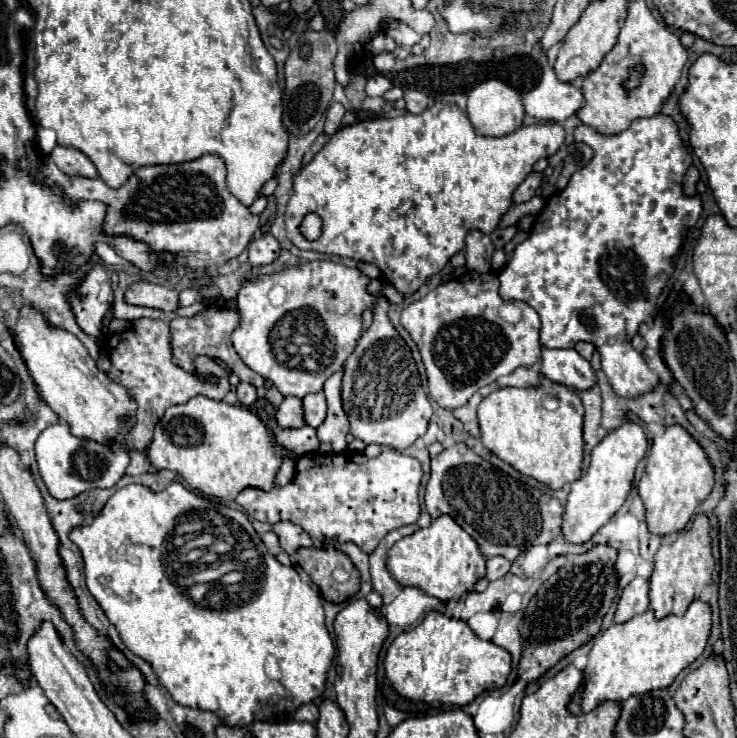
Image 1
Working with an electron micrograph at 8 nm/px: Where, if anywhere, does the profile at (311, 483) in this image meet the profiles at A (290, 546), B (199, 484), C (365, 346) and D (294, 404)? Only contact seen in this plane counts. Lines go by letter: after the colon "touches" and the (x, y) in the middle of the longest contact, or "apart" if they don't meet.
A: touches (297, 525)
B: touches (253, 488)
C: touches (391, 447)
D: apart

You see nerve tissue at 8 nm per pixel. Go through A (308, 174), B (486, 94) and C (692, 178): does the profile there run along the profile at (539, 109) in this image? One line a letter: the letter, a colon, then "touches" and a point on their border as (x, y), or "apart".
A: touches (550, 120)
B: touches (523, 104)
C: apart

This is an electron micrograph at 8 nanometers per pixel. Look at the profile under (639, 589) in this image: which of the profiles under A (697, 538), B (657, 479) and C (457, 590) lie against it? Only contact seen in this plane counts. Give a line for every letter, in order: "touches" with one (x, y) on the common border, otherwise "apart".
A: touches (648, 593)
B: apart
C: apart

